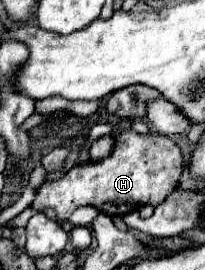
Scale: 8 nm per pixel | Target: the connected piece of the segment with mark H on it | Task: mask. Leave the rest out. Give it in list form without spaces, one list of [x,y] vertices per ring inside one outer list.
[[[128,130],[116,138],[114,152],[108,158],[100,162],[74,166],[66,172],[64,178],[42,184],[36,192],[32,208],[36,212],[52,208],[58,220],[68,220],[68,216],[82,206],[102,208],[102,204],[108,205],[109,211],[105,213],[109,216],[123,216],[138,209],[142,204],[158,206],[176,188],[178,178],[182,174],[182,164],[184,164],[182,150],[168,136],[162,134],[142,136]]]

